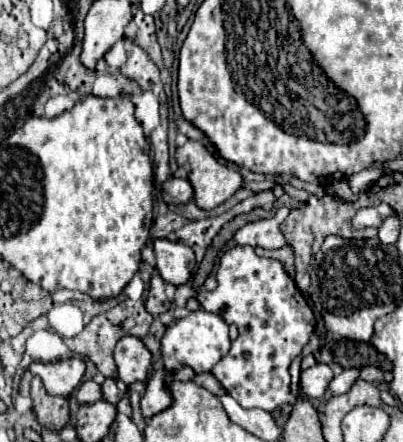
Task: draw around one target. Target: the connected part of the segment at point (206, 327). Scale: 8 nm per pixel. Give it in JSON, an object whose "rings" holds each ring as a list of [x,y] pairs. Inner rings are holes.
{"rings":[[[198,309],[188,317],[174,321],[162,337],[162,355],[166,369],[180,369],[188,365],[196,373],[204,373],[210,371],[228,353],[228,349],[230,349],[228,325],[218,315],[212,315],[204,309]]]}

